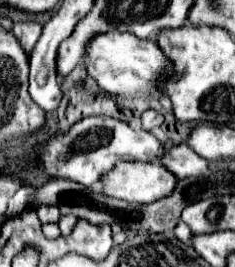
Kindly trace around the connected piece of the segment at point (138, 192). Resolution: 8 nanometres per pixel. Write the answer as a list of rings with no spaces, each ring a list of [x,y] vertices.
[[[129,162],[103,178],[103,194],[135,204],[151,204],[167,198],[177,184],[177,176],[163,164]]]

